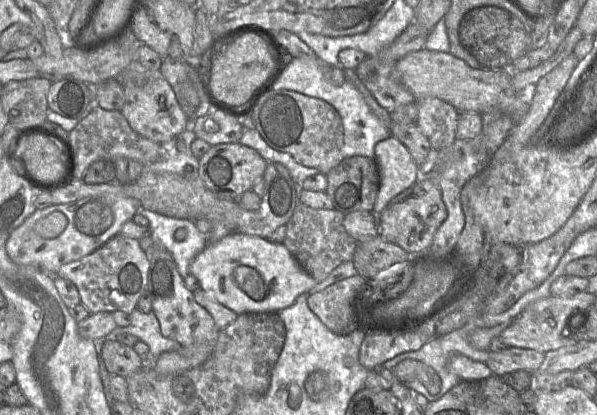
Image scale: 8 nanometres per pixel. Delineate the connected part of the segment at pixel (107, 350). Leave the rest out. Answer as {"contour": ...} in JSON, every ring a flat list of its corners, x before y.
{"contour":[[114,339,104,340,101,346,101,358,111,375,129,377,143,368,144,362,133,350]]}

